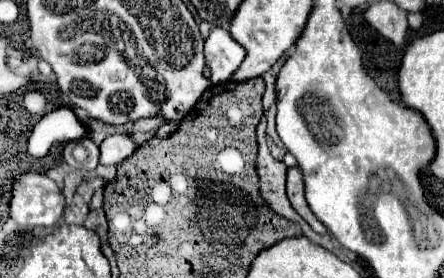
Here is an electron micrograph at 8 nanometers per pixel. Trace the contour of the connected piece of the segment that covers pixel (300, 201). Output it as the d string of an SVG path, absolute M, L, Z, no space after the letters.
M293 167L287 171L287 197L293 205L293 209L311 225L311 229L315 233L327 233L327 227L313 215L313 211L309 209L305 195L303 195L303 173L299 167Z

